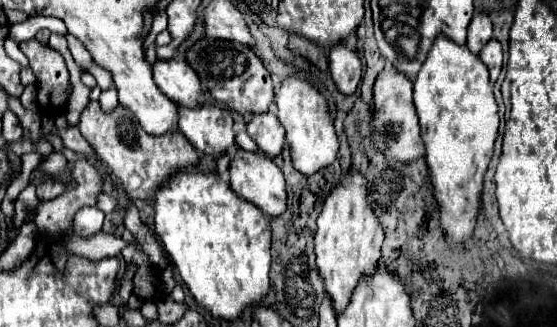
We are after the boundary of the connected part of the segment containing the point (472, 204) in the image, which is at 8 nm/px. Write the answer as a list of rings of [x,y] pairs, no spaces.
[[[441,33],[413,81],[413,103],[421,125],[421,139],[427,145],[425,159],[441,211],[441,227],[449,245],[459,245],[475,227],[483,175],[497,139],[499,113],[489,71],[481,57],[473,55],[467,45],[457,45]]]

